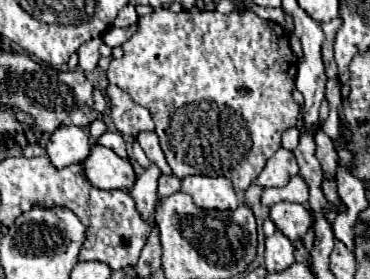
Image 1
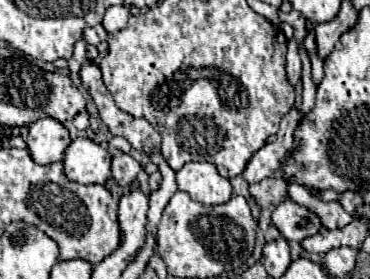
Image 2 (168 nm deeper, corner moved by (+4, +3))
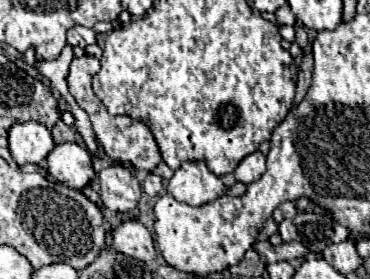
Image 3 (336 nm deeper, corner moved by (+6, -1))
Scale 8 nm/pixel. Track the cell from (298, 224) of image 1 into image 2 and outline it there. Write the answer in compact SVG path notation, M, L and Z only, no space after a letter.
M282 200L272 212L272 224L286 240L304 240L322 230L320 218L292 200Z

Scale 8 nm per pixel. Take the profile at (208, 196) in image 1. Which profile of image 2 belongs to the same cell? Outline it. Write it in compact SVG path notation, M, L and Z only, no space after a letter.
M188 162L176 172L178 190L190 194L194 202L216 206L232 198L230 180L222 178L210 162Z

